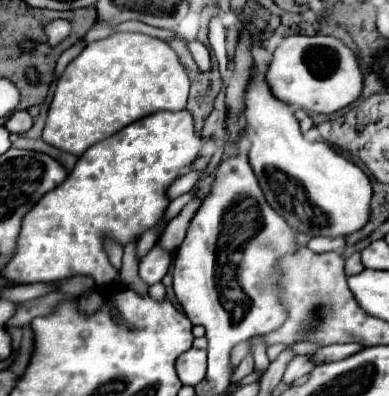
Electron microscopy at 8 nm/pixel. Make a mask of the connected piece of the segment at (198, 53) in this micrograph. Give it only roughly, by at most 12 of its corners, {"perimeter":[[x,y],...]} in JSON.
{"perimeter":[[185,39],[201,71],[211,67],[209,49],[197,39]]}

